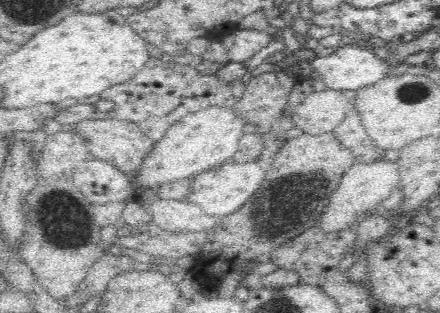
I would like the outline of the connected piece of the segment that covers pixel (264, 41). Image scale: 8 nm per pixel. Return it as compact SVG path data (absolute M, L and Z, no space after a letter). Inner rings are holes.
M235 27L221 41L229 61L240 62L261 51L272 40L272 36L265 31Z

